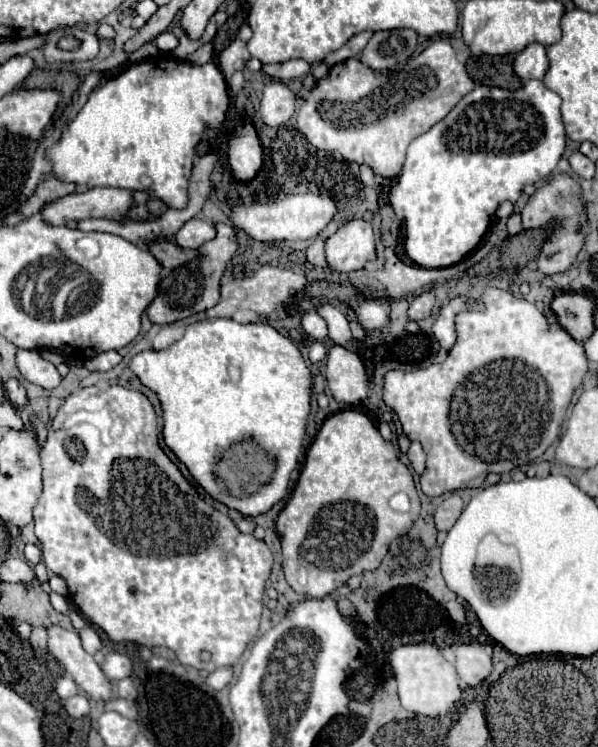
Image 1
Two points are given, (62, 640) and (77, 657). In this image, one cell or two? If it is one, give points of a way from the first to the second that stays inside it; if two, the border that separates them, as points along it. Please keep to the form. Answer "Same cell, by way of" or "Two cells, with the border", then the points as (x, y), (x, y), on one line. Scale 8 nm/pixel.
Same cell, by way of (77, 655)

